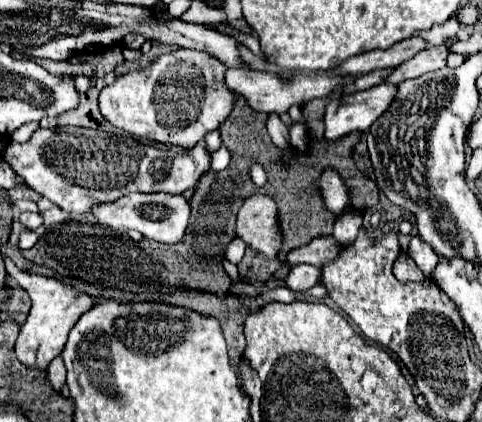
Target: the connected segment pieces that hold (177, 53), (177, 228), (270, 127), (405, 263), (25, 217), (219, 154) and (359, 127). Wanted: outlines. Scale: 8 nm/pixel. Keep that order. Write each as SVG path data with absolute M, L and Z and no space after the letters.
M171 50L167 54L161 54L151 68L135 70L129 74L123 74L115 78L113 84L105 86L99 94L99 110L107 122L111 122L115 128L125 130L127 134L133 134L145 142L161 142L167 146L181 146L181 148L193 148L197 142L203 140L203 136L209 130L217 130L229 112L233 110L233 98L231 90L223 84L223 74L227 68L219 64L219 60L211 56L203 56L203 52L195 50Z
M125 194L121 200L95 204L89 214L103 226L111 226L117 232L127 230L139 230L145 238L173 244L183 238L183 232L187 228L189 220L189 202L183 196L171 196L171 194Z
M270 113L266 121L266 128L273 143L280 149L290 147L289 130L276 113Z
M403 254L399 260L397 260L397 264L395 264L395 276L401 280L401 282L405 282L405 280L425 280L425 276L423 276L423 272L415 266L415 262L413 262L413 258L409 256L409 254Z
M23 212L23 214L19 216L19 222L21 222L25 228L29 228L29 230L37 230L37 228L43 224L43 218L41 218L41 214L35 214L35 212Z
M221 146L217 152L211 154L211 162L211 170L225 170L231 162L231 152L225 146Z
M379 84L375 88L369 90L361 90L361 92L353 92L353 94L345 94L339 100L331 100L325 106L325 138L329 140L337 140L349 132L365 132L391 104L393 96L395 96L397 86L393 84Z

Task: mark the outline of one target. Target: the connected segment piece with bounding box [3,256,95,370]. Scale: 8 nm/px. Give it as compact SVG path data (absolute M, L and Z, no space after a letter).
M3 256L5 260L5 270L7 274L19 282L21 288L27 290L27 294L31 296L31 310L29 310L29 316L25 320L25 324L21 326L21 332L19 332L19 338L17 338L17 344L15 344L15 352L17 352L17 358L27 364L29 368L39 368L39 370L47 370L49 362L61 354L65 342L67 342L67 336L69 336L69 330L77 324L77 320L81 318L81 314L85 314L87 310L93 308L93 298L85 292L77 292L69 286L65 286L63 282L55 280L55 278L49 278L49 276L41 276L41 274L29 274L29 272L23 272L15 266L15 262L9 258L9 256Z

